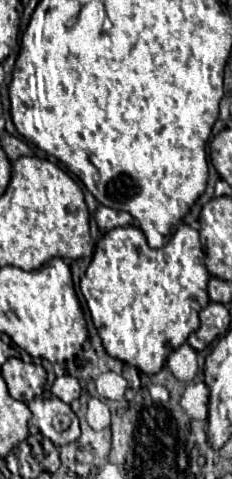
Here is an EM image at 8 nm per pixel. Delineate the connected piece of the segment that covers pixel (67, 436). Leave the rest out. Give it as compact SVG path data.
M43 392L43 396L37 396L37 400L29 402L29 410L33 412L29 424L47 436L55 446L71 444L79 438L81 432L75 412L51 392Z

